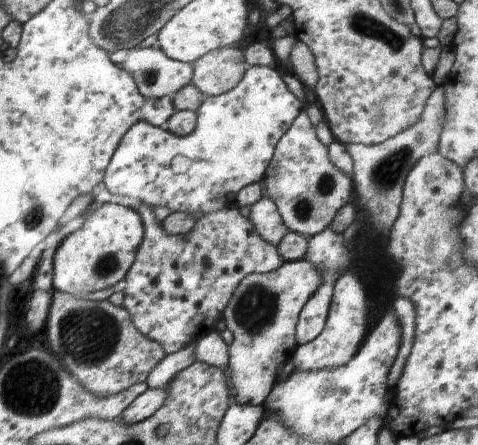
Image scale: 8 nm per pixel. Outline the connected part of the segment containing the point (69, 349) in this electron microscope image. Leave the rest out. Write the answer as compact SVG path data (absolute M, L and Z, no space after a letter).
M54 290L49 306L47 338L55 354L59 354L61 366L81 382L87 392L99 398L115 396L134 384L146 382L149 372L166 355L161 344L135 328L129 312L122 305L111 304L109 300L87 300Z

